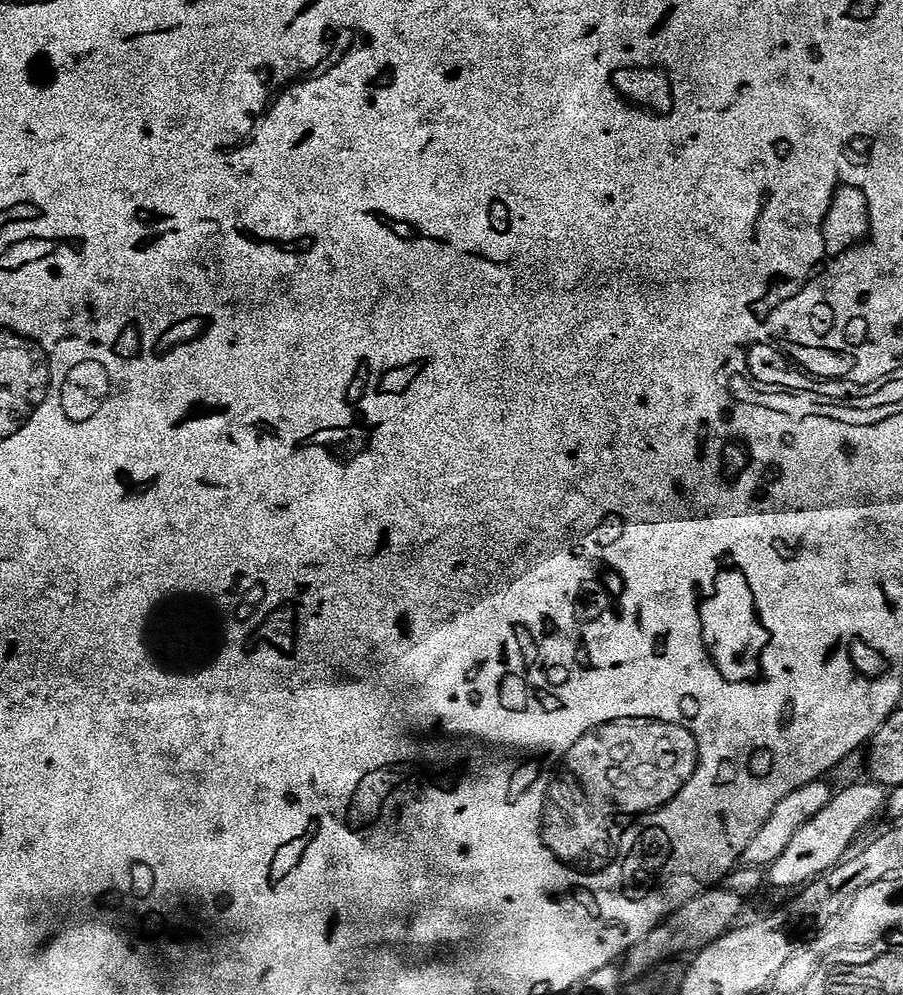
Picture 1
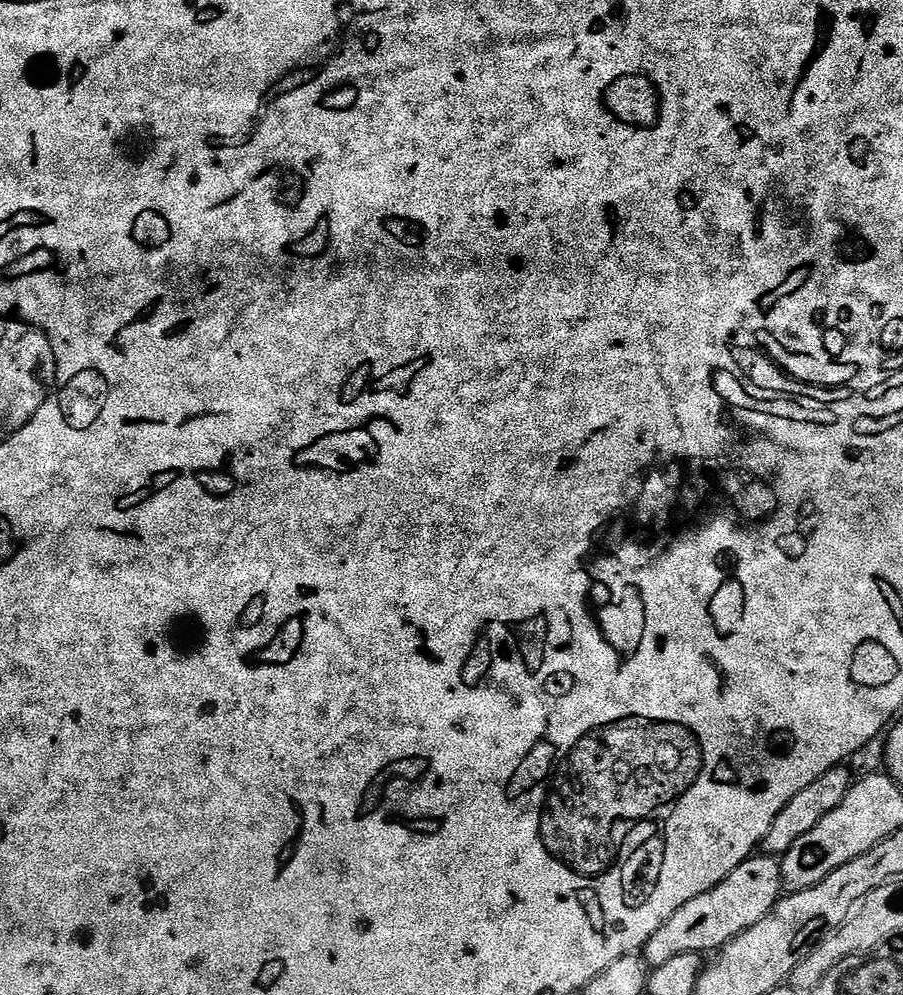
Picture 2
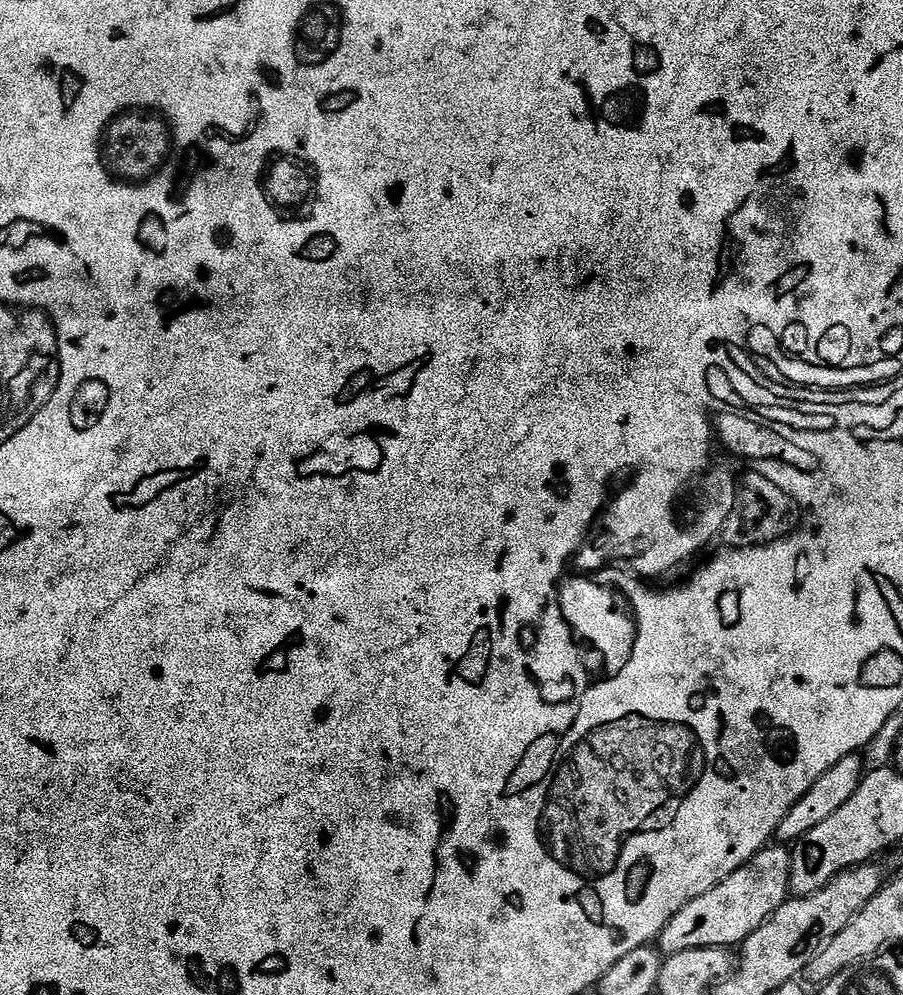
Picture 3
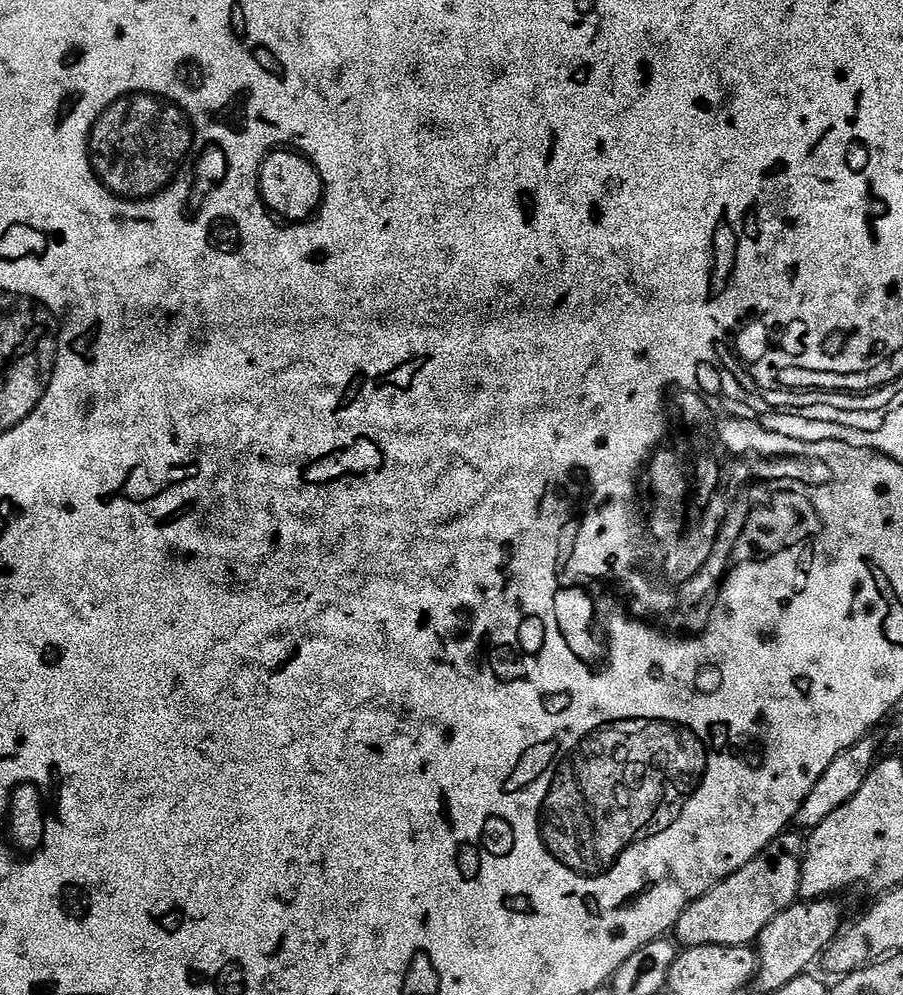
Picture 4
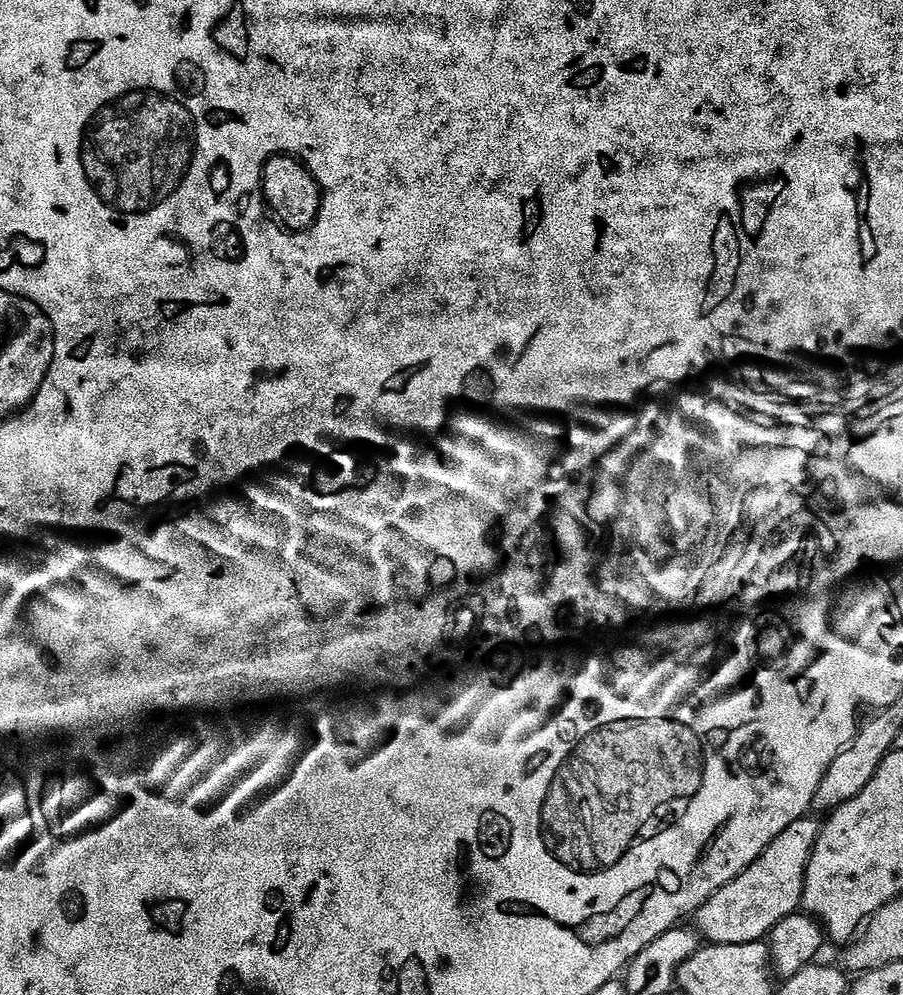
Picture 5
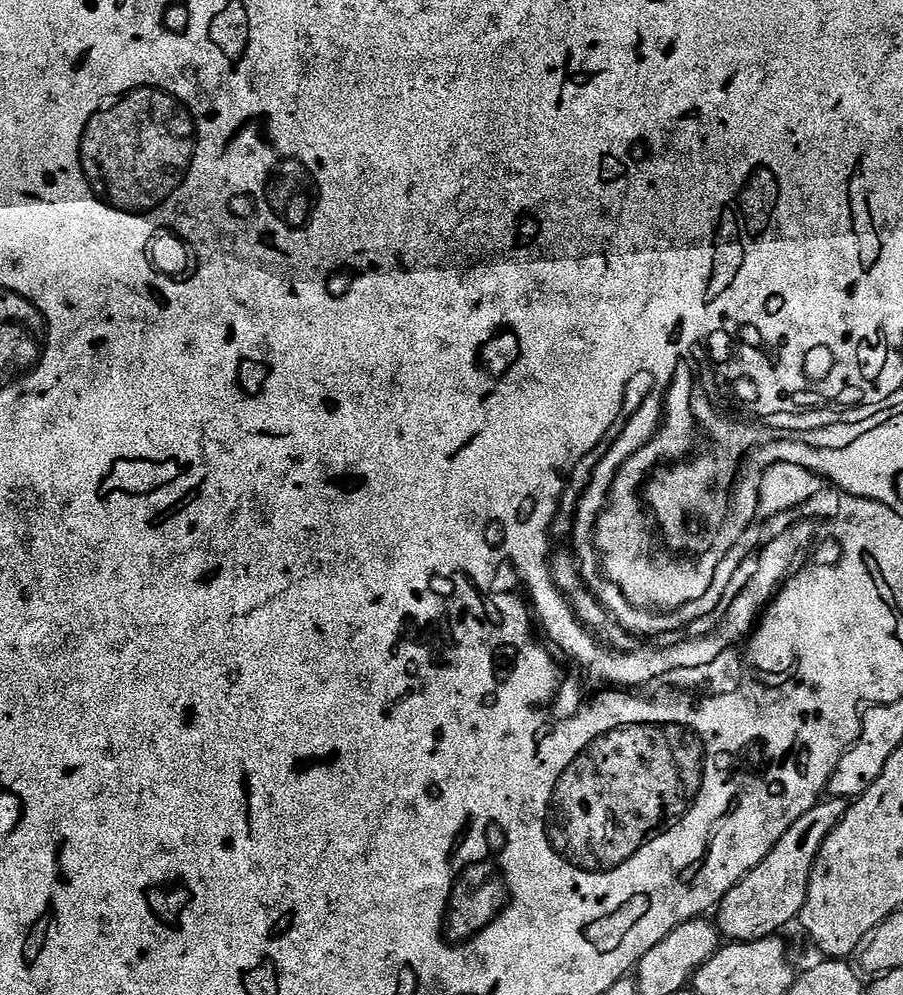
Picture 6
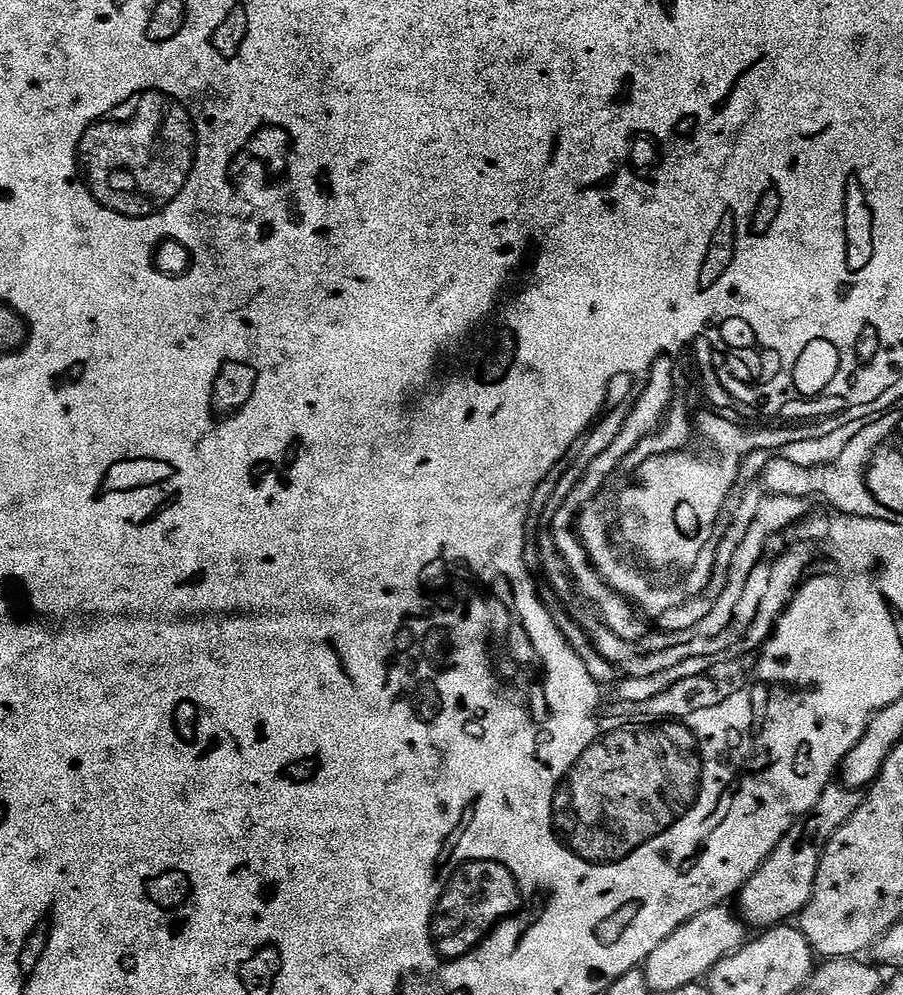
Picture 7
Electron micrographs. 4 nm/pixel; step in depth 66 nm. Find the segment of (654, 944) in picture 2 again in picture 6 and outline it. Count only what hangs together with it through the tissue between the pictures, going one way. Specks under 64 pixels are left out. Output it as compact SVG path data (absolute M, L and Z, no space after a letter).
M821 799L819 804L802 814L802 818L798 818L798 822L794 822L786 834L782 834L774 850L770 850L770 854L766 854L766 858L762 858L754 870L750 870L720 899L714 920L729 941L761 940L775 936L783 933L783 928L799 917L808 897L810 874L818 850L844 817L848 805L847 800Z

